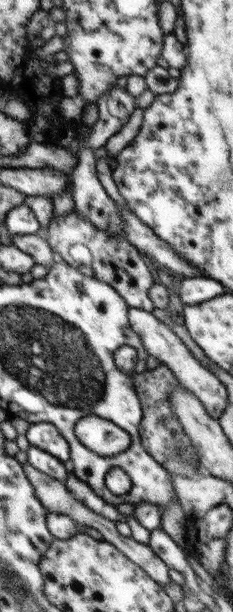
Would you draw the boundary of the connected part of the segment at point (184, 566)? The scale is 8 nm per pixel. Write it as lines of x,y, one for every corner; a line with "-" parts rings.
161,527
151,532
148,543
158,557
172,570
180,571
184,576
184,587
193,594
202,593
198,586
196,574
186,560
180,546

